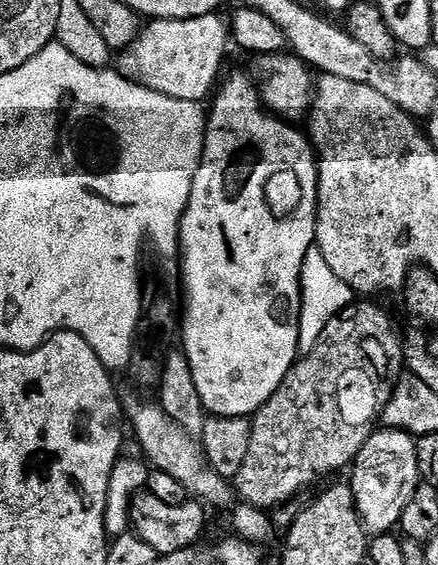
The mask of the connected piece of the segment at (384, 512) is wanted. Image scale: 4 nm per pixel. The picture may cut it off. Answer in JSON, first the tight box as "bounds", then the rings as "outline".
{"bounds":[349,428,419,533],"outline":[[[383,428],[371,433],[367,445],[359,452],[350,469],[349,483],[363,527],[368,533],[390,533],[398,525],[409,498],[419,489],[419,463],[417,462],[416,437],[410,432]]]}

